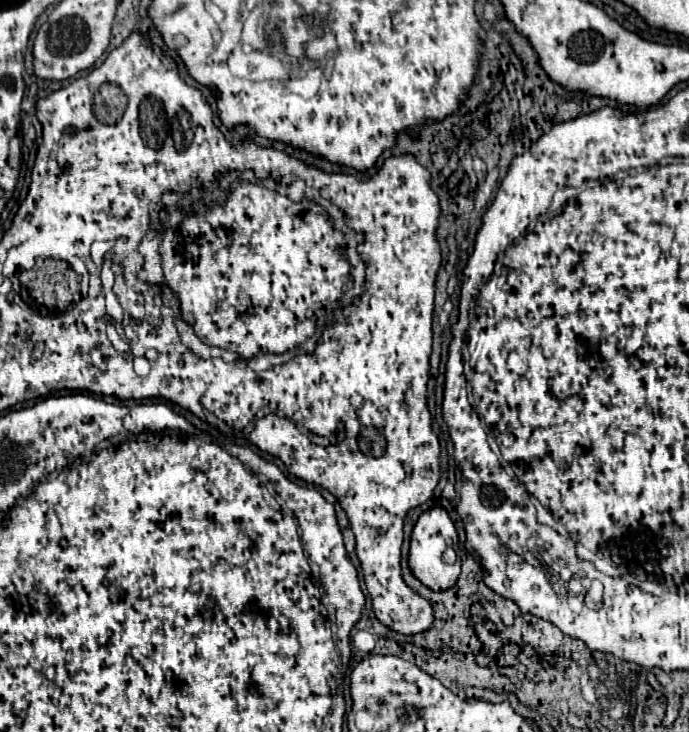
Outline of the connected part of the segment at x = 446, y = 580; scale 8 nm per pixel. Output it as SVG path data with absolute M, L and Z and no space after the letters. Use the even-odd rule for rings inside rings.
M436 506L436 508L430 508L426 510L414 530L412 530L412 538L410 538L410 558L408 558L408 564L414 572L414 576L426 584L428 588L432 590L446 590L446 588L452 588L460 576L460 560L456 560L454 564L446 564L442 560L442 554L444 550L452 546L456 552L458 552L458 532L454 528L454 522L450 520L448 512L442 508L442 506Z

